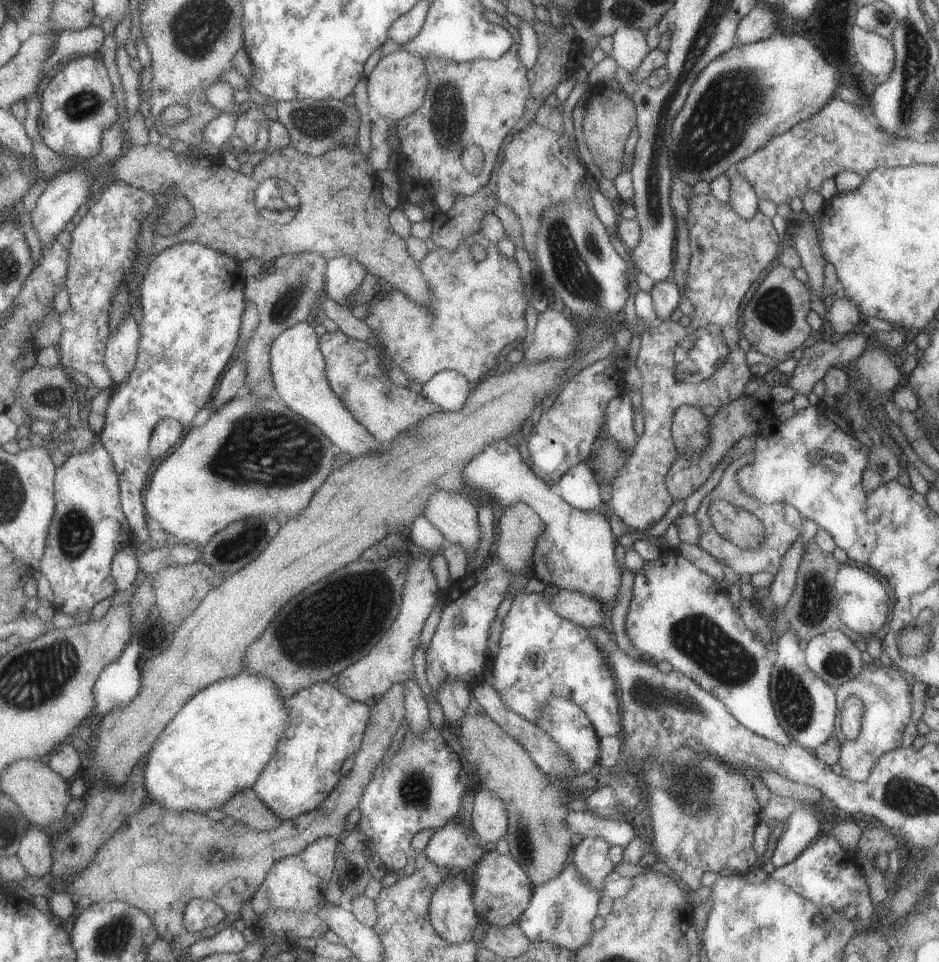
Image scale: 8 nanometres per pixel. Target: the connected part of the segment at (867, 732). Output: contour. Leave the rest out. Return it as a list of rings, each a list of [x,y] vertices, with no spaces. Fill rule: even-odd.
[[[863,665],[861,672],[846,683],[840,684],[834,691],[836,696],[836,705],[838,712],[836,714],[837,722],[834,725],[833,737],[839,741],[840,744],[840,757],[838,760],[839,766],[842,768],[841,774],[850,778],[852,781],[863,782],[871,772],[874,762],[886,752],[895,750],[900,747],[901,734],[903,734],[903,728],[907,726],[910,721],[911,708],[909,707],[910,696],[910,680],[895,667],[877,668],[874,665]],[[843,710],[843,720],[845,716],[859,716],[859,733],[856,738],[849,740],[841,733],[841,727],[838,724],[845,724],[841,722],[841,711]]]

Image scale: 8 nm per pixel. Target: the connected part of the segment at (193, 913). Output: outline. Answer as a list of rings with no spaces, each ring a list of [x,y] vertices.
[[[195,899],[187,905],[184,920],[186,930],[196,933],[215,924],[222,924],[225,917],[225,910],[220,904],[205,899]]]

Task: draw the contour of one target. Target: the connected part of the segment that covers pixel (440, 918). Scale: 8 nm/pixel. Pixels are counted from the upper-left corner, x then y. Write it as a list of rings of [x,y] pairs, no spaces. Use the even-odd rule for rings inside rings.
[[[453,869],[445,880],[438,884],[430,904],[430,915],[436,932],[446,941],[456,942],[458,945],[472,942],[475,928],[482,922],[474,901],[474,888],[462,869]]]

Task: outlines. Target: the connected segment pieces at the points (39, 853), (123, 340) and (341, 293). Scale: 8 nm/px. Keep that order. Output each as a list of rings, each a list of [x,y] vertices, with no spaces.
[[[33,826],[27,836],[22,838],[17,855],[31,876],[51,874],[54,866],[54,845],[52,834],[37,826]]]
[[[131,315],[127,317],[119,327],[119,331],[114,335],[110,335],[110,342],[106,350],[106,365],[111,371],[114,378],[114,384],[122,385],[130,381],[131,375],[135,370],[137,359],[140,355],[142,332],[140,329],[140,324],[137,324],[137,320]]]
[[[337,257],[329,260],[326,274],[328,297],[352,308],[350,296],[359,290],[368,273],[368,268],[357,259]]]

